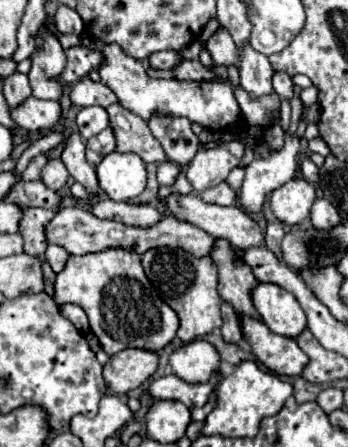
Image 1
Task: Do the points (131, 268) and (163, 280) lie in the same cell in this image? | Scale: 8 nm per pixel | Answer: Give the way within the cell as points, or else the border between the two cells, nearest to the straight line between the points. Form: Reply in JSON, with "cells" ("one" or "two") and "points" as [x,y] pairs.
{"cells":"two","points":[[141,255],[142,266],[148,280],[153,284],[154,292],[159,293],[162,300],[178,315],[179,328],[176,339]]}

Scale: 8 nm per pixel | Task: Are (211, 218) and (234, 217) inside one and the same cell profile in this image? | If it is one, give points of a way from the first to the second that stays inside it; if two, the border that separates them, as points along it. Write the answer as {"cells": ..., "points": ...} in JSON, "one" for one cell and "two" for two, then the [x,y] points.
{"cells":"one","points":[[221,222]]}

